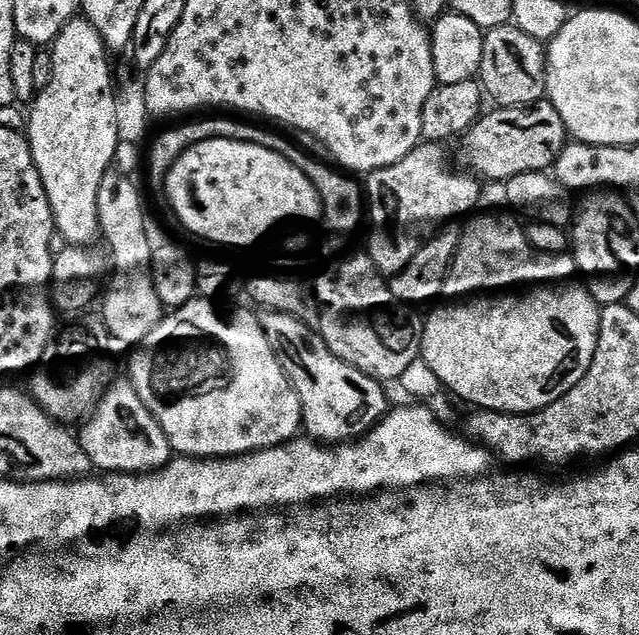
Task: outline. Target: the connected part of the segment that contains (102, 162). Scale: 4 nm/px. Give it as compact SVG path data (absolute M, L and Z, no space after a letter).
M84 28L80 34L64 37L54 47L55 67L51 70L51 99L43 114L43 123L31 134L30 159L34 162L41 180L45 184L47 199L55 217L55 228L60 239L68 247L90 247L94 238L100 237L98 193L108 169L117 162L115 153L121 147L117 132L116 83L111 83L111 66L107 63L109 51L96 30Z

